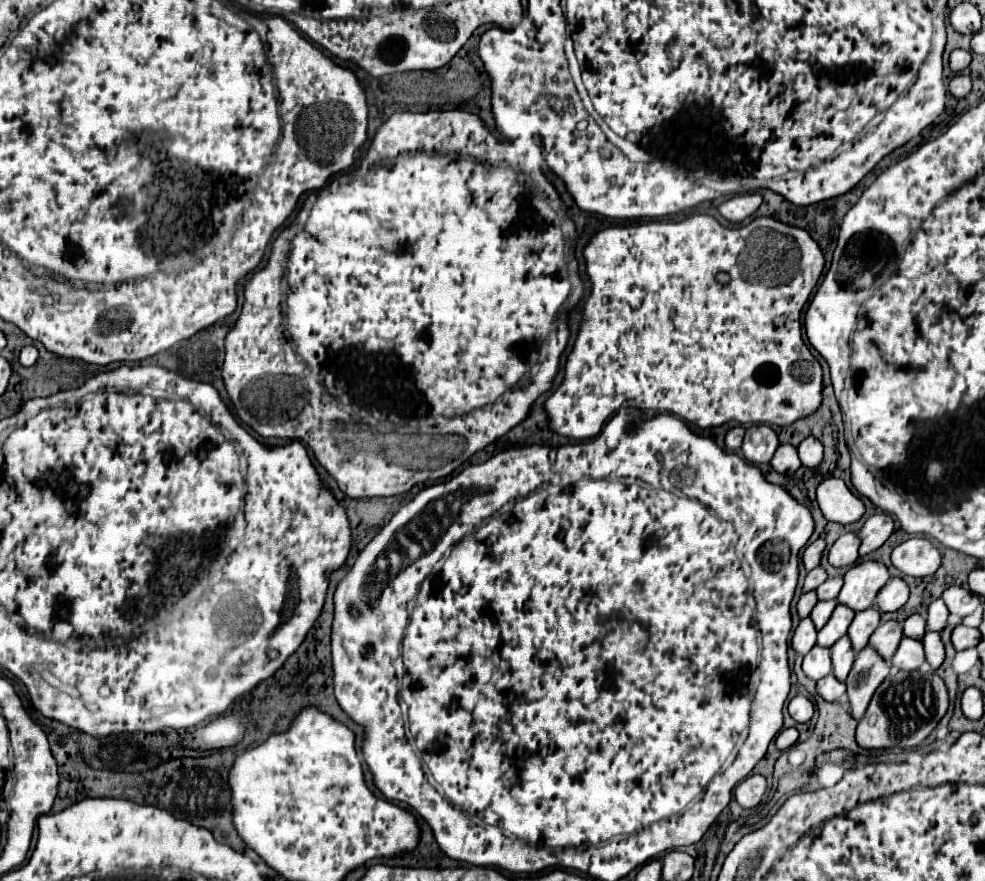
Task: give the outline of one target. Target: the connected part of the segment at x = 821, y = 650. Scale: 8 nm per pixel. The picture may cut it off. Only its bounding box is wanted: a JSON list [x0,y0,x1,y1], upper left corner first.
[802,645,832,681]

